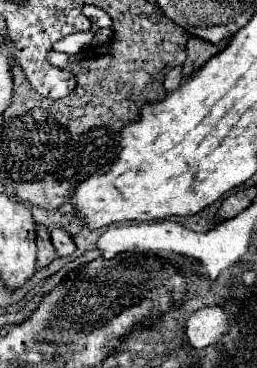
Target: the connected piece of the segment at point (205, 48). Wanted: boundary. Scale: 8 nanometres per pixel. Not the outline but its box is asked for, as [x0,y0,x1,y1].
[184,37,228,77]

